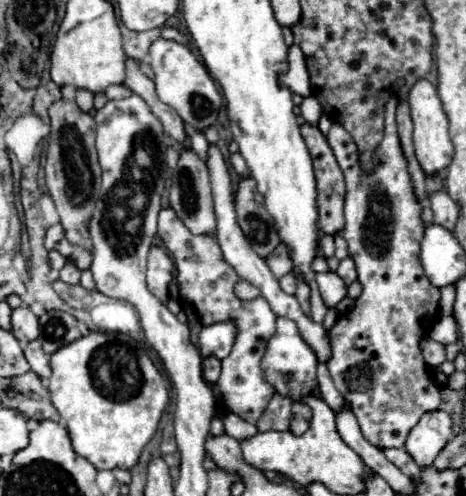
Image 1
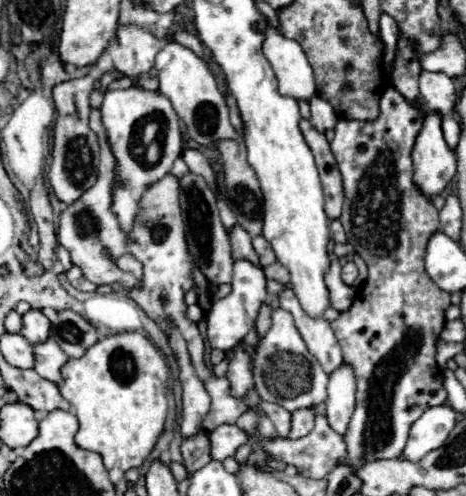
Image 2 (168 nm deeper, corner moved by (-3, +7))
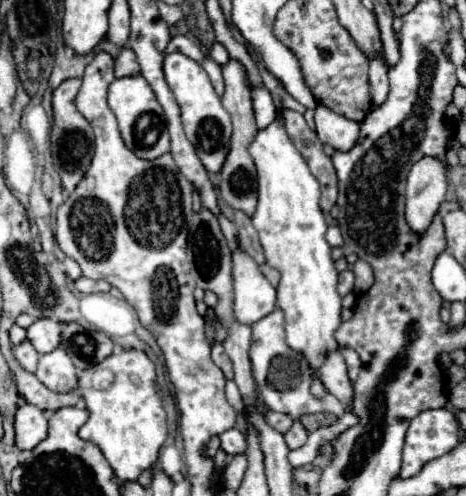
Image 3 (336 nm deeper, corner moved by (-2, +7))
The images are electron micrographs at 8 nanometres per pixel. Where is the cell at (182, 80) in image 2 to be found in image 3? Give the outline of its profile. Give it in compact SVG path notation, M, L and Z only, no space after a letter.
M168 54L166 60L164 60L164 76L166 76L166 82L168 82L170 90L174 92L174 98L178 102L178 106L180 106L186 138L194 144L196 154L202 160L204 168L212 174L220 172L224 162L226 162L228 150L230 150L232 122L230 122L230 114L222 108L222 102L216 96L208 74L204 72L204 68L198 62L190 60L188 56Z

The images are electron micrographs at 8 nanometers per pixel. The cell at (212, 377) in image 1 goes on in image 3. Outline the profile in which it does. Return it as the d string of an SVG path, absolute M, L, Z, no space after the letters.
M214 344L212 346L212 360L226 374L226 378L232 378L232 364L230 364L230 358L226 356L222 344Z

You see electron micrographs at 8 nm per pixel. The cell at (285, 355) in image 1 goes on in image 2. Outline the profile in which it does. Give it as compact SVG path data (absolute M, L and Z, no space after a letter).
M277 308L273 312L271 330L257 346L253 372L255 372L255 388L259 396L267 402L283 404L283 408L287 408L289 412L299 408L315 408L327 398L329 374L325 374L321 364L315 360L315 356L311 356L299 330L295 328L293 316L283 308Z

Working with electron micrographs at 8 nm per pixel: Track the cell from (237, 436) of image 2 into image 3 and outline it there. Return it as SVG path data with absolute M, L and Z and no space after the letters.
M230 428L226 432L220 434L222 440L222 448L234 456L234 454L244 454L246 452L246 436L242 432L238 432L236 428Z

